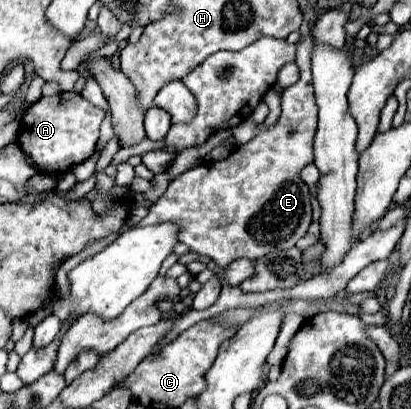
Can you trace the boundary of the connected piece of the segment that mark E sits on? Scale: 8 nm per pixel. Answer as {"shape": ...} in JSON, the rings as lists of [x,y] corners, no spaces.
{"shape":[[[308,35],[298,43],[296,65],[300,69],[298,83],[290,85],[282,93],[282,115],[274,127],[262,131],[246,145],[240,145],[232,151],[232,155],[224,161],[202,163],[178,179],[174,179],[166,193],[150,207],[150,213],[140,221],[140,225],[156,225],[164,221],[172,221],[180,227],[178,239],[200,255],[216,261],[218,267],[228,267],[234,259],[248,257],[258,259],[276,249],[290,249],[296,245],[300,237],[306,235],[312,223],[312,207],[310,207],[310,189],[302,183],[300,171],[308,163],[312,163],[312,141],[316,133],[316,101],[312,89],[312,37]]]}

